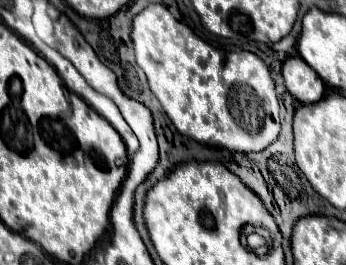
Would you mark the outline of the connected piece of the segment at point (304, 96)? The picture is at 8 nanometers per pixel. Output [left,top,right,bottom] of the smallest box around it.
[282,57,324,103]

